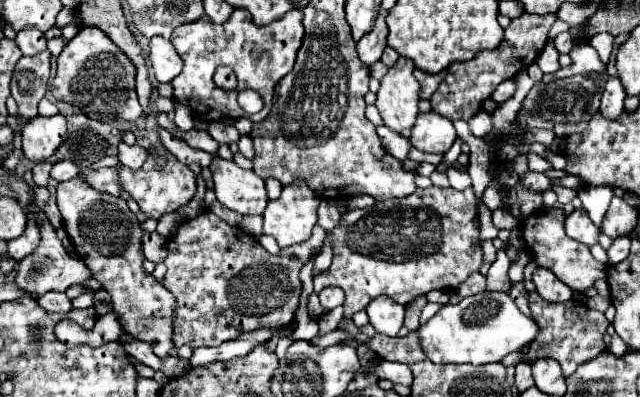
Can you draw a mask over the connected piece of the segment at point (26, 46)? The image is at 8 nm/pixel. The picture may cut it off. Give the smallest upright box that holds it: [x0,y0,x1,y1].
[16,28,48,56]

